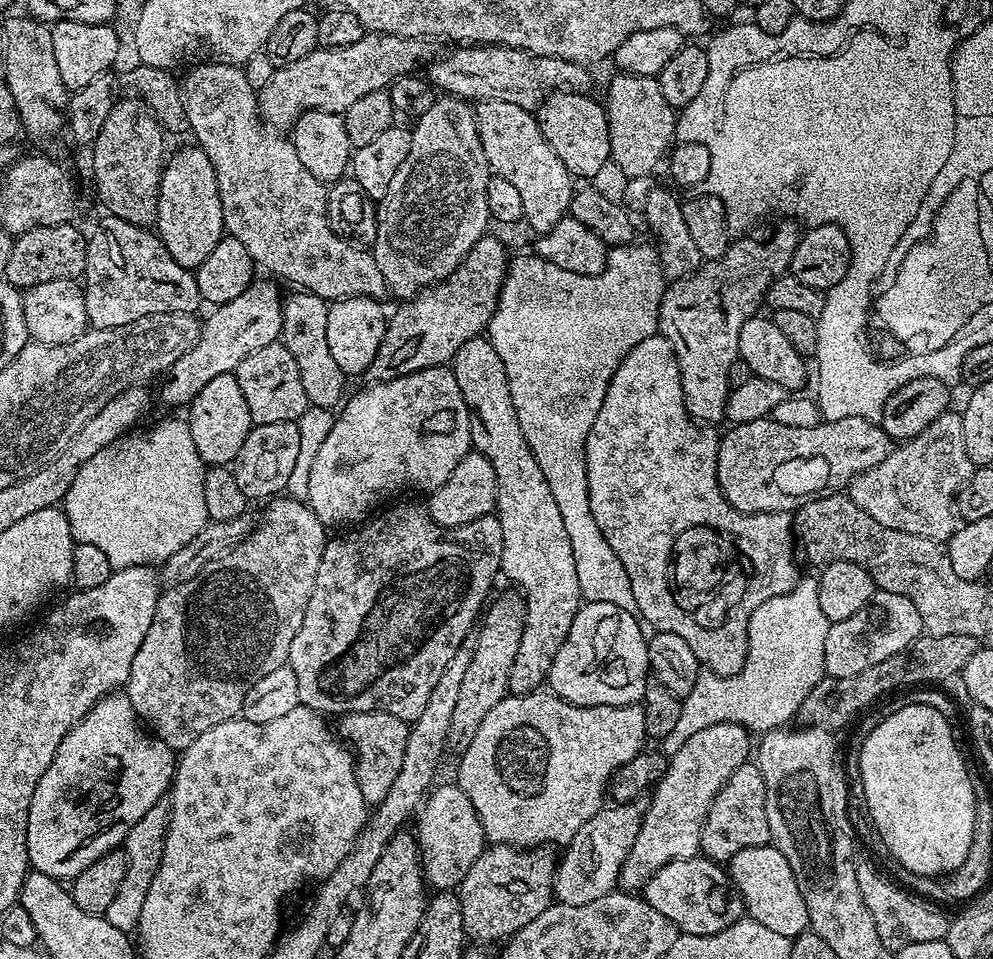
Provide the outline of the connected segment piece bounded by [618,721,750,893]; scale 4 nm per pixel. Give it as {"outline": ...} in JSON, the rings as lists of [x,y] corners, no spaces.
{"outline":[[[718,722],[716,725],[706,726],[704,730],[698,732],[698,734],[693,734],[685,743],[683,743],[682,748],[670,756],[668,762],[668,769],[664,772],[664,777],[656,783],[654,791],[651,793],[652,801],[647,801],[644,810],[644,821],[642,826],[638,830],[638,838],[634,838],[634,846],[630,846],[630,854],[626,854],[626,862],[622,866],[620,871],[620,879],[618,881],[619,887],[623,889],[625,893],[632,892],[635,890],[643,889],[644,883],[651,878],[658,870],[662,870],[662,866],[666,866],[670,862],[675,860],[685,860],[691,856],[697,855],[700,852],[700,839],[702,838],[702,830],[704,829],[704,819],[706,814],[710,810],[710,806],[714,802],[714,798],[718,794],[718,790],[722,790],[722,786],[726,786],[726,782],[730,778],[730,774],[734,774],[734,770],[738,770],[738,766],[742,766],[746,763],[750,756],[750,748],[748,752],[748,737],[750,737],[750,732],[748,729],[744,728],[742,725],[738,725],[734,722]]]}

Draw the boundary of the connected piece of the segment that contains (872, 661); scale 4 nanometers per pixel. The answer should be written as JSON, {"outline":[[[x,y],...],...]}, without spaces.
{"outline":[[[877,590],[858,614],[850,614],[850,618],[842,618],[842,622],[830,624],[826,636],[825,673],[834,678],[862,674],[862,670],[878,666],[878,662],[890,658],[890,654],[906,650],[906,646],[910,646],[910,642],[917,640],[923,632],[924,623],[910,598],[897,592]]]}

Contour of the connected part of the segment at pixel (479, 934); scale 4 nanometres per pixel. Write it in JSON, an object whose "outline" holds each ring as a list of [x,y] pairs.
{"outline":[[[492,844],[485,847],[484,852],[466,870],[466,878],[458,886],[458,895],[462,902],[462,922],[464,931],[469,937],[476,940],[500,940],[514,935],[526,922],[534,922],[542,910],[546,910],[553,903],[552,878],[556,875],[557,857],[551,856],[549,849],[537,846],[527,850],[515,847],[511,844]]]}

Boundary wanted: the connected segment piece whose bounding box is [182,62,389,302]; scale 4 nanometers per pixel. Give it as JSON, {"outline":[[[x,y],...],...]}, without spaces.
{"outline":[[[201,62],[189,67],[187,72],[188,77],[182,80],[182,95],[184,97],[184,109],[186,110],[186,118],[188,119],[188,127],[191,135],[196,135],[195,143],[206,154],[206,158],[210,158],[210,162],[214,166],[214,174],[218,178],[218,194],[222,198],[222,218],[224,219],[225,233],[238,238],[238,242],[242,242],[242,246],[246,246],[253,265],[260,267],[261,264],[266,271],[273,272],[273,274],[268,274],[271,274],[273,277],[281,276],[281,278],[276,277],[281,281],[289,280],[290,283],[296,284],[292,286],[295,286],[297,289],[305,292],[313,292],[315,296],[321,296],[321,298],[329,302],[341,300],[342,298],[350,298],[351,296],[369,296],[375,300],[383,301],[389,295],[389,290],[388,284],[382,276],[382,270],[378,270],[378,262],[372,257],[371,251],[367,247],[361,246],[359,243],[351,240],[345,240],[343,236],[339,236],[329,226],[328,188],[325,187],[321,180],[314,178],[314,174],[310,174],[310,170],[306,170],[306,166],[302,166],[302,162],[294,150],[291,139],[287,135],[273,130],[261,120],[257,89],[252,88],[250,82],[246,82],[246,74],[243,67],[234,64],[209,64],[207,62]]]}

